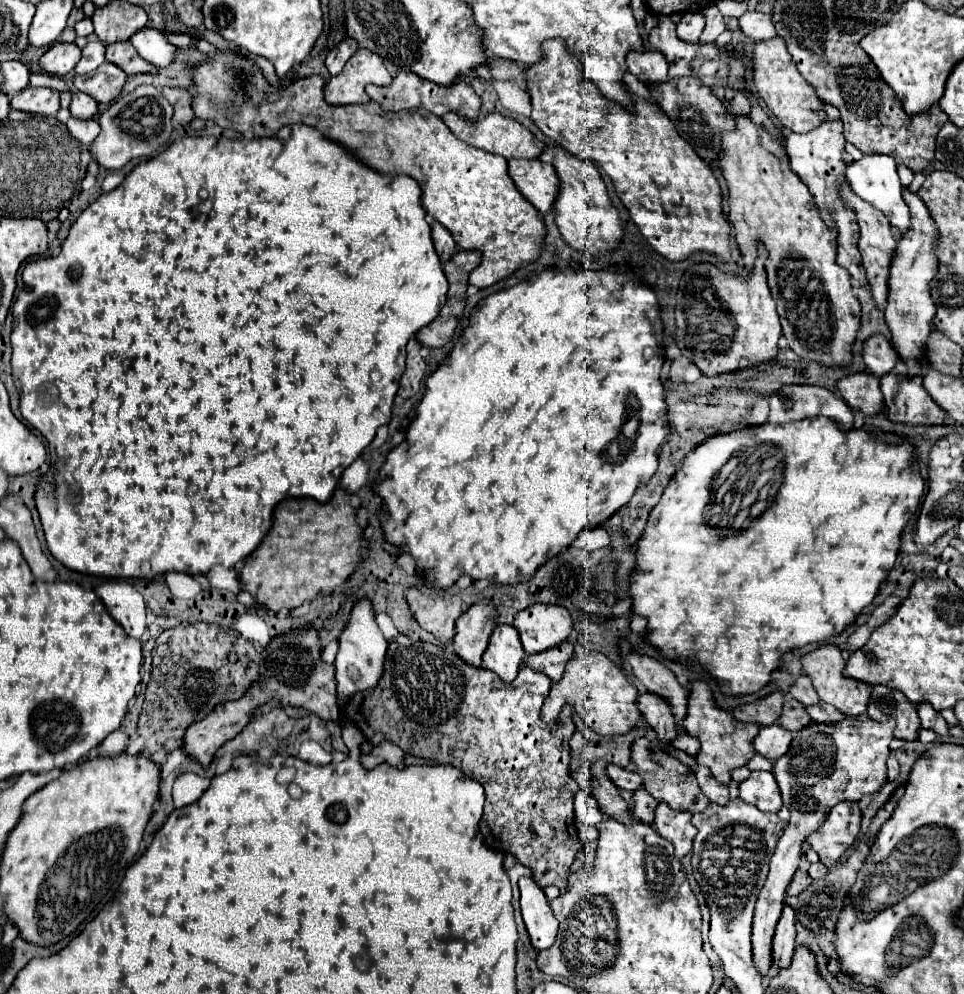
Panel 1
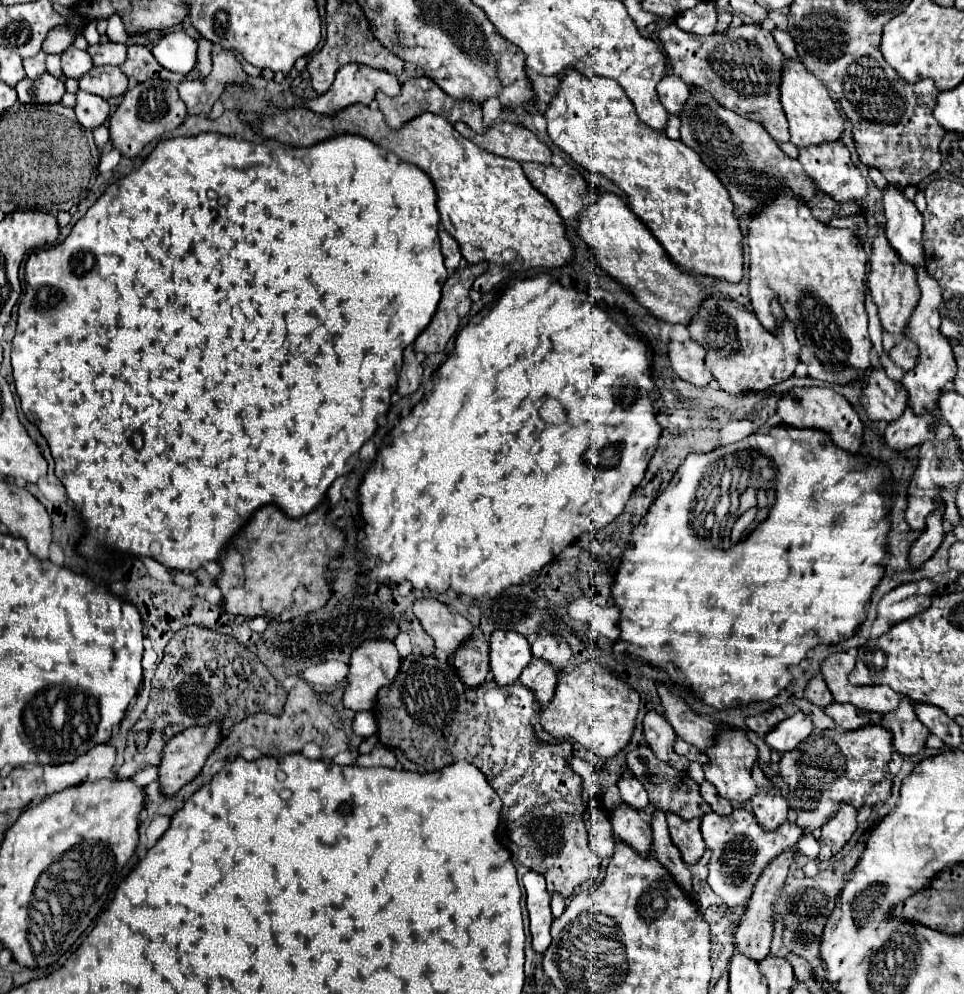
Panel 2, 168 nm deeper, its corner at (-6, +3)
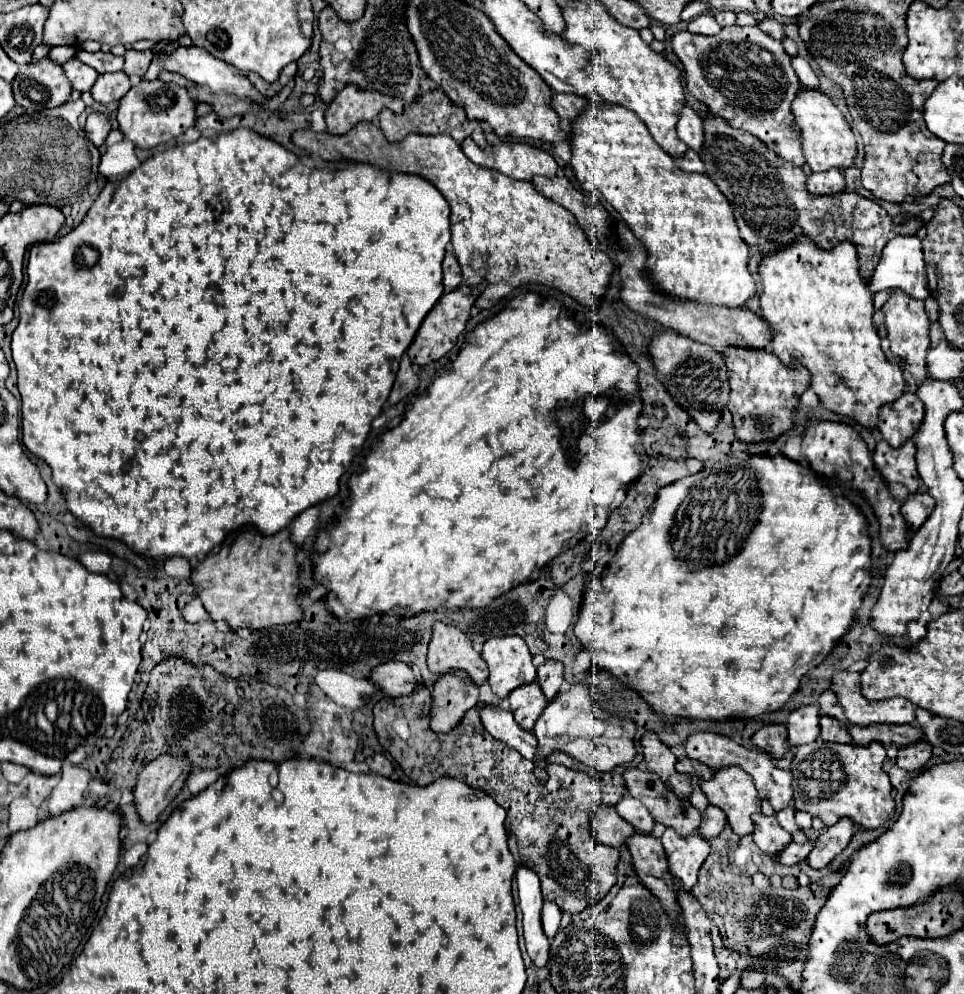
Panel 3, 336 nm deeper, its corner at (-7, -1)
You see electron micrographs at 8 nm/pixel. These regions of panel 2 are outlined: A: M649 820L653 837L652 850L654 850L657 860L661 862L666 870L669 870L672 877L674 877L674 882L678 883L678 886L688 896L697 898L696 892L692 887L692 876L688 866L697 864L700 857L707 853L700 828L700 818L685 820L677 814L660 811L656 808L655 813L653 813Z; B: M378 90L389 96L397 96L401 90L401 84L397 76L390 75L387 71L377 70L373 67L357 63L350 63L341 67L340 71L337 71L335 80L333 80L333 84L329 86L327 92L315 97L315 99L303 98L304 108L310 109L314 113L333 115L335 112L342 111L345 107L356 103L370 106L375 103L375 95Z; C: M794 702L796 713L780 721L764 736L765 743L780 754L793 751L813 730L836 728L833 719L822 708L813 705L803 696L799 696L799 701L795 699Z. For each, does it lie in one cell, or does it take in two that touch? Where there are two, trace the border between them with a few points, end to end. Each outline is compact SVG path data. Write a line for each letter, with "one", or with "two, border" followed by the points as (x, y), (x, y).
A: two, border (666, 812), (665, 822), (668, 827), (669, 837), (680, 852), (682, 860), (688, 865)
B: one
C: two, border (797, 709), (803, 711), (810, 718), (814, 729)

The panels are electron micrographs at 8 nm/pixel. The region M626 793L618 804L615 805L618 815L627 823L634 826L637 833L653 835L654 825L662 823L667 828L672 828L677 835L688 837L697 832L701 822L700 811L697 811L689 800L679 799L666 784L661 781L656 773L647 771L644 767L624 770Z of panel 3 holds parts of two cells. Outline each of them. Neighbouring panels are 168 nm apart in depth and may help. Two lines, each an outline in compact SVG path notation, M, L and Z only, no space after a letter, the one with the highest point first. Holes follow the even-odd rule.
M644 767L624 770L623 779L625 790L631 797L637 798L645 805L655 823L662 823L667 828L672 828L677 835L688 837L697 832L701 822L700 811L697 811L689 800L679 799L666 784L661 781L656 773L647 771Z
M625 793L624 797L615 805L615 810L621 819L625 819L627 823L634 826L637 833L653 835L652 830L656 823L645 805L637 798Z

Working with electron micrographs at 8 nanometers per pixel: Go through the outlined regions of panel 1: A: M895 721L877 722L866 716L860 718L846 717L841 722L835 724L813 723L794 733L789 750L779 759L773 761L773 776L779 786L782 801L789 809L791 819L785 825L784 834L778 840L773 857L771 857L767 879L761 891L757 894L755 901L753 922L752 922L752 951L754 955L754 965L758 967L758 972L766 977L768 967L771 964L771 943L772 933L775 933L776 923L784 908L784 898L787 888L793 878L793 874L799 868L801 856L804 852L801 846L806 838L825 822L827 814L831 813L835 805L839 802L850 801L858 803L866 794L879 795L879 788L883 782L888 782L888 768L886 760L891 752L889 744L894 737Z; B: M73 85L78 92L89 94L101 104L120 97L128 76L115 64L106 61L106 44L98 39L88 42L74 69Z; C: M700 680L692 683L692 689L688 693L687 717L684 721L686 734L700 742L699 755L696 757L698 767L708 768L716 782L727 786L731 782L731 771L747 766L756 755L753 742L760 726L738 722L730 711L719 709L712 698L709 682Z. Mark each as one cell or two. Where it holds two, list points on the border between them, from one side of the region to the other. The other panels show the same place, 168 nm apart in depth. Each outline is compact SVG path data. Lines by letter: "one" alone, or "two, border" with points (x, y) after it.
A: one
B: two, border (105, 62), (92, 72), (75, 73)
C: one

